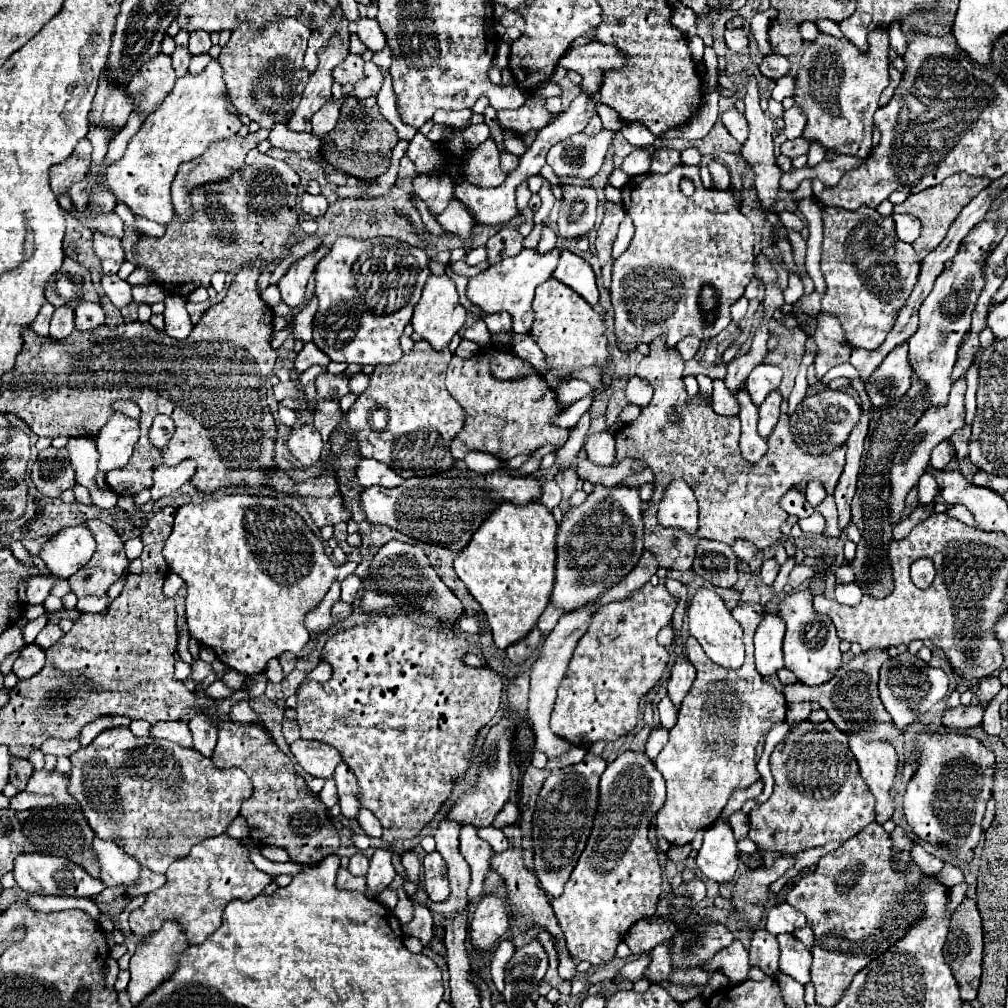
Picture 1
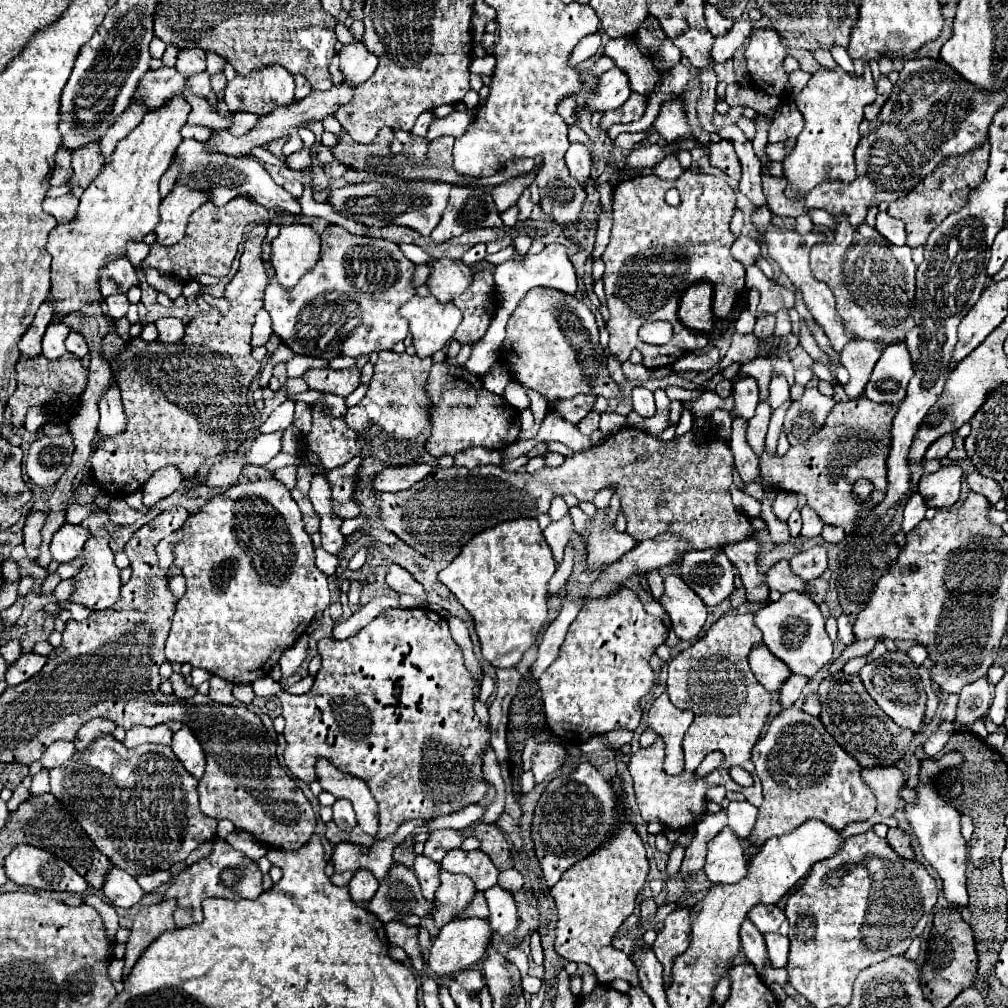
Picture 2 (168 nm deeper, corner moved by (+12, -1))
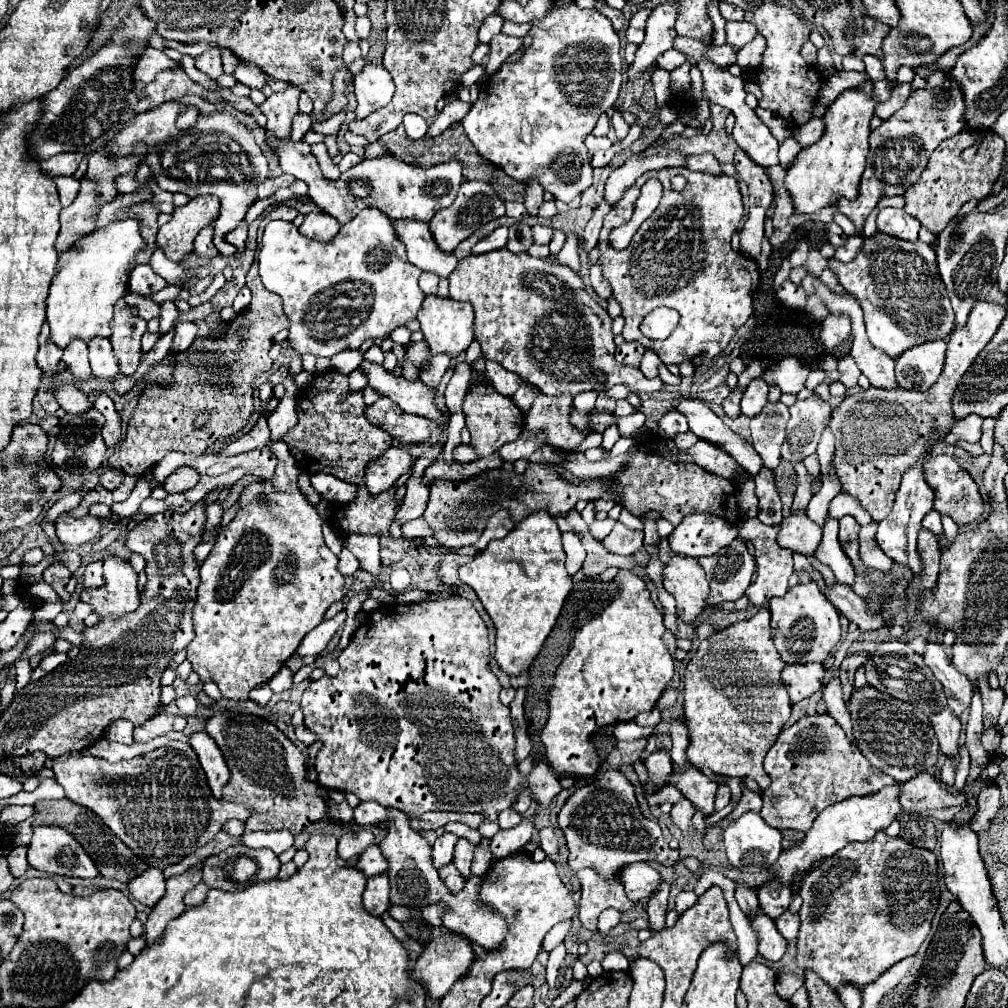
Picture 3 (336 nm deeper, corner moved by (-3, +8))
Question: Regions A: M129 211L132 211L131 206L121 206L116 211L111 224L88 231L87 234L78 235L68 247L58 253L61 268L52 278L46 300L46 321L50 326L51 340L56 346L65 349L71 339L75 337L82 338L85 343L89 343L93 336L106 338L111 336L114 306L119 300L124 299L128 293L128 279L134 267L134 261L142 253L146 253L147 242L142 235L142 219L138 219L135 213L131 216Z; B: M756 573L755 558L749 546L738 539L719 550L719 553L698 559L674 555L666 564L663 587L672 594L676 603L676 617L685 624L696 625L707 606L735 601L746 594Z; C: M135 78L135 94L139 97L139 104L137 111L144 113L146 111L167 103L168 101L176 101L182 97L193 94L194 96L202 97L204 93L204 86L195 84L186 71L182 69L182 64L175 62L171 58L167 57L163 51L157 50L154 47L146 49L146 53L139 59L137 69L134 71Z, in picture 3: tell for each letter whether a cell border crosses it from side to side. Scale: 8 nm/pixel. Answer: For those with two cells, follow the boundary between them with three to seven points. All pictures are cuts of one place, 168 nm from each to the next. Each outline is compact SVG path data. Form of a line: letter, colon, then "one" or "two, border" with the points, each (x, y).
A: one
B: two, border (698, 559), (698, 564), (703, 570), (709, 586), (707, 605)
C: two, border (181, 69), (165, 69), (160, 72), (144, 88), (143, 94), (139, 97)

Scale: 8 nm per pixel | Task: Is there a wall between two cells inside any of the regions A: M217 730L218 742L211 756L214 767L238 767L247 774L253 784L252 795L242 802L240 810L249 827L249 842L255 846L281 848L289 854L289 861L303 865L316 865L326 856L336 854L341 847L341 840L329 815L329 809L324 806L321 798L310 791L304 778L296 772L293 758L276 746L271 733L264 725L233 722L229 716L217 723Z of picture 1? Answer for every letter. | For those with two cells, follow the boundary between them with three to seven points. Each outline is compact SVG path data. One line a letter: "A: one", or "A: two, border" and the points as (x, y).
A: one

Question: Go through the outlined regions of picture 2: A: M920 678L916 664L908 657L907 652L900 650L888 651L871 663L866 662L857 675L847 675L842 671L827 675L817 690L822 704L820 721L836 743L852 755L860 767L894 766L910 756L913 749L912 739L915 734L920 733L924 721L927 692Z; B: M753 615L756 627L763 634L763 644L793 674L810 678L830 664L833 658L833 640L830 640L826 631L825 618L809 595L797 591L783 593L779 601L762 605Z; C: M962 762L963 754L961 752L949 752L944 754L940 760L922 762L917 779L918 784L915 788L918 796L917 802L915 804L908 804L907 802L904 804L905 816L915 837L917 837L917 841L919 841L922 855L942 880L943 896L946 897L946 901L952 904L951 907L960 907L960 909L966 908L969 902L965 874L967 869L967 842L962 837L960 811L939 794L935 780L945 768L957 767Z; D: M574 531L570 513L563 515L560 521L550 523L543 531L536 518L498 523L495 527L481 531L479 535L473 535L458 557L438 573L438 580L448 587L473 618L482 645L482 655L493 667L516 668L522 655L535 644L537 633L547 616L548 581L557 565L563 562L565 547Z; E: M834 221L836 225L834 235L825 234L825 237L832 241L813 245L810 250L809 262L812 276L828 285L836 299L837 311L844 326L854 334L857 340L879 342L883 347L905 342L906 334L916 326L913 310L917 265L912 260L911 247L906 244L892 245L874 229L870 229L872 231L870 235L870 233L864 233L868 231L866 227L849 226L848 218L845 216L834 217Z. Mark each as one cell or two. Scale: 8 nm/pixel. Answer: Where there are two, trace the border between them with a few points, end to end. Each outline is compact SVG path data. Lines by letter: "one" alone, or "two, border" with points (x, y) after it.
A: two, border (857, 673), (869, 696), (899, 726), (907, 728), (914, 734)
B: one
C: one
D: two, border (543, 531), (542, 534), (545, 542), (557, 564)
E: one

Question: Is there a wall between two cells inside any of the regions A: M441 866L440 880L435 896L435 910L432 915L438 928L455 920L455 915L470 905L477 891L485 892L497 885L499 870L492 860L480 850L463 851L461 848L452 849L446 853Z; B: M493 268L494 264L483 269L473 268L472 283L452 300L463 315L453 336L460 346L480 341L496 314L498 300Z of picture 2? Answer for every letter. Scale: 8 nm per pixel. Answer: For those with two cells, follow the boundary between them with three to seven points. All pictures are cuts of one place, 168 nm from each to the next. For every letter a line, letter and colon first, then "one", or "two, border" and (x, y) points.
A: two, border (442, 869), (452, 873), (465, 873), (477, 890)
B: one

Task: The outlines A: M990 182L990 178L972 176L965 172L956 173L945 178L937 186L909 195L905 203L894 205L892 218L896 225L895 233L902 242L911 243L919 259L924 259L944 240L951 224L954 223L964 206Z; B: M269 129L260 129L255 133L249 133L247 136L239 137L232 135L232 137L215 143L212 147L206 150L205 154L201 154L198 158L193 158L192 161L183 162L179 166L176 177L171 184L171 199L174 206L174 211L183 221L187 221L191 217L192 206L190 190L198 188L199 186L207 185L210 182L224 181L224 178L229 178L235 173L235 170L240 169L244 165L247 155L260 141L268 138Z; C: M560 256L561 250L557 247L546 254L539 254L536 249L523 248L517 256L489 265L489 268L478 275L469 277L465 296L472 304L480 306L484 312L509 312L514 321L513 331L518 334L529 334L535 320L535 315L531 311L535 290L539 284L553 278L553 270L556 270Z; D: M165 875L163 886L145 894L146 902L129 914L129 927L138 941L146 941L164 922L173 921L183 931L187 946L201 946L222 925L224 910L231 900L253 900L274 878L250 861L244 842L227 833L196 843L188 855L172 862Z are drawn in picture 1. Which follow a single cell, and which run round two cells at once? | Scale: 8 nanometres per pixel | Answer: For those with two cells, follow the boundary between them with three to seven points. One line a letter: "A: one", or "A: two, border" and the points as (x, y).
A: two, border (894, 212), (911, 212), (919, 220), (920, 232), (910, 242)
B: one
C: one
D: one

